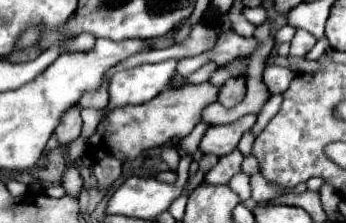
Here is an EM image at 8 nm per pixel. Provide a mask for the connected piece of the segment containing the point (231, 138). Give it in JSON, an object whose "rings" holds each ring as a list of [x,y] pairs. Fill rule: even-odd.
{"rings":[[[244,115],[228,125],[210,125],[200,141],[200,149],[204,153],[214,153],[218,157],[228,155],[236,149],[242,133],[256,123],[256,115]]]}

